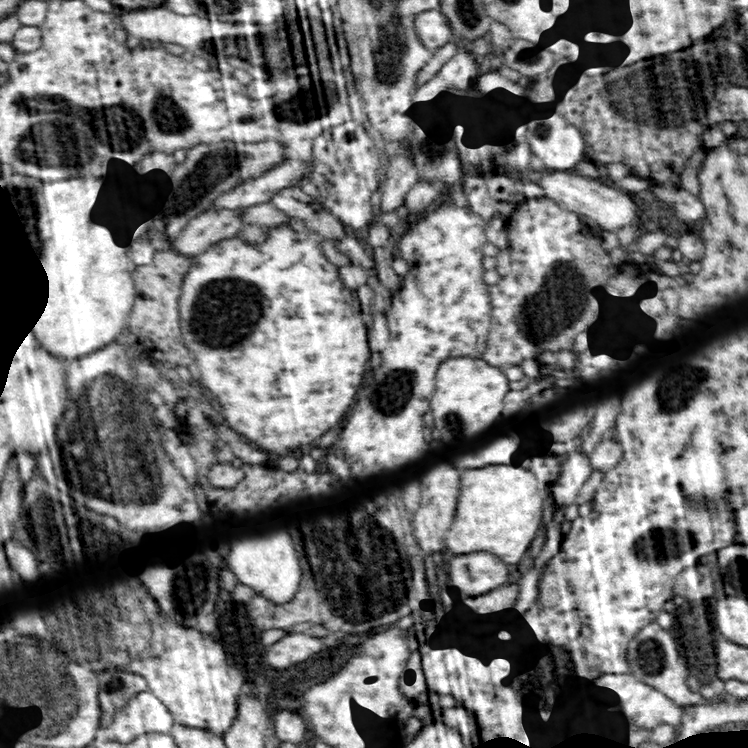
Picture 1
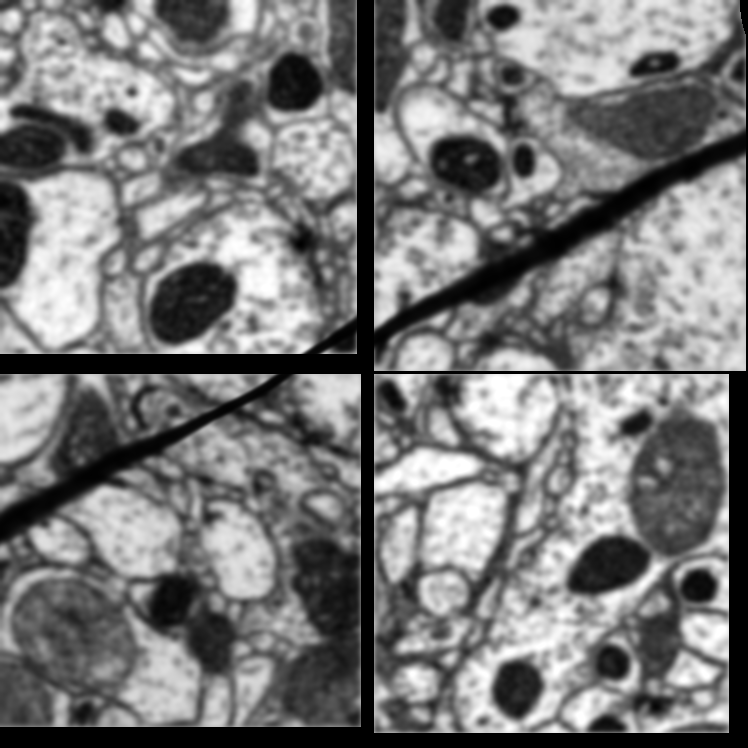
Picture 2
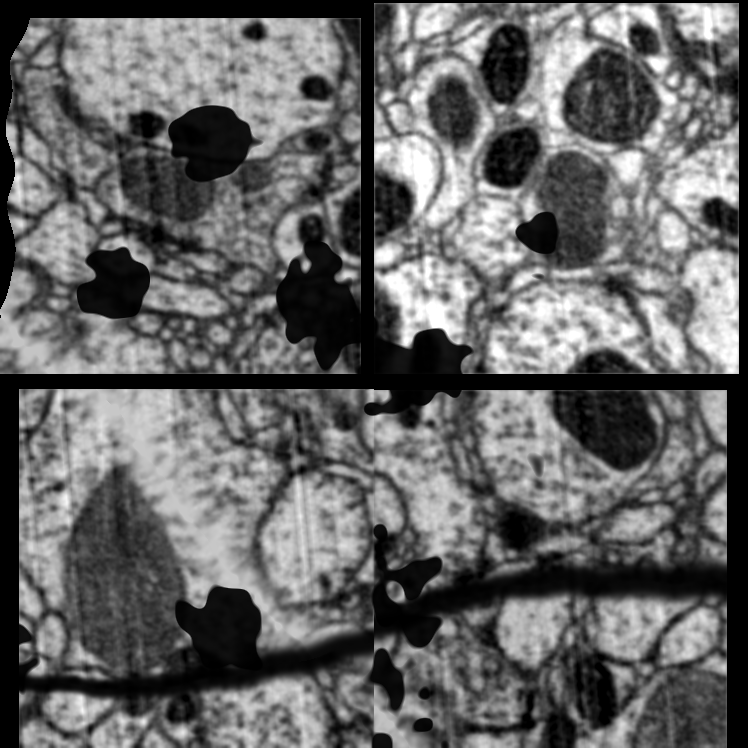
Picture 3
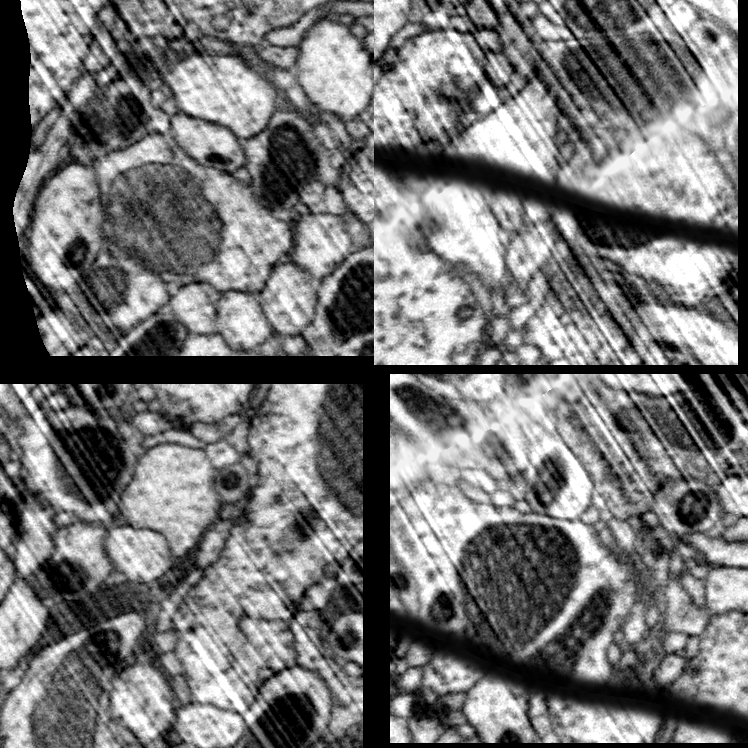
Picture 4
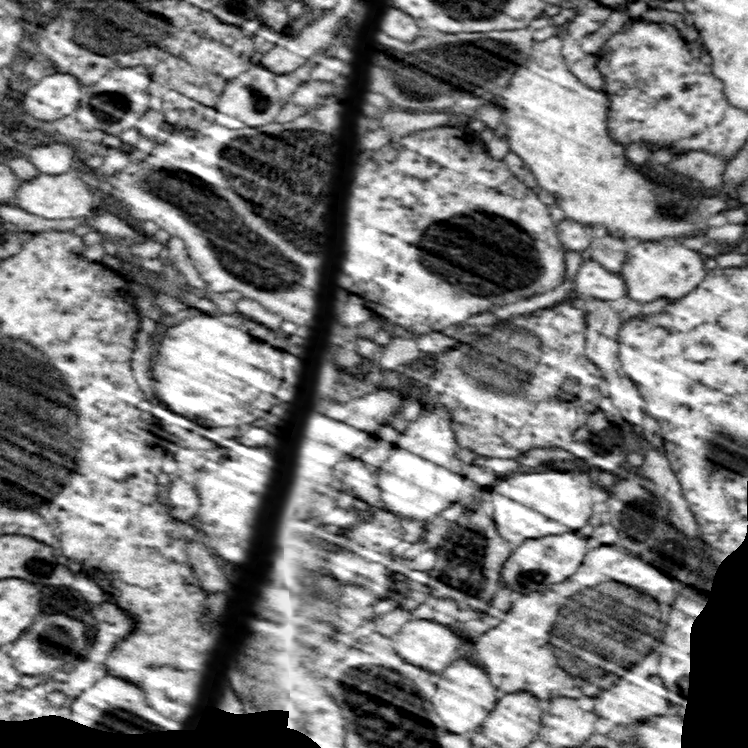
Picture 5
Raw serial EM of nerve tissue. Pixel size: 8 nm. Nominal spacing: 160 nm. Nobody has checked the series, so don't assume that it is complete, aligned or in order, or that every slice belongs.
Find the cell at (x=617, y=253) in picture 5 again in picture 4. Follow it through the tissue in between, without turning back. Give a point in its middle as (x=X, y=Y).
(x=508, y=206)

